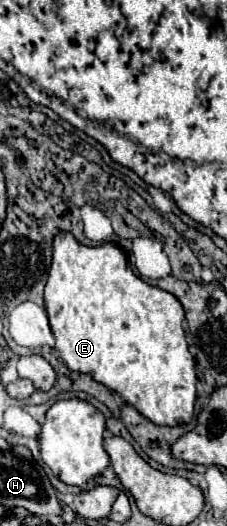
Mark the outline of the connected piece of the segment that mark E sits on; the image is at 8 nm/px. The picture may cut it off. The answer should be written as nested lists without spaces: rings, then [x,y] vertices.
[[[59,233],[53,243],[53,263],[45,285],[45,307],[57,341],[55,349],[71,371],[91,375],[113,389],[155,425],[187,425],[193,419],[197,373],[185,339],[183,305],[169,291],[153,287],[135,275],[127,255],[115,243],[87,247],[71,233]]]

